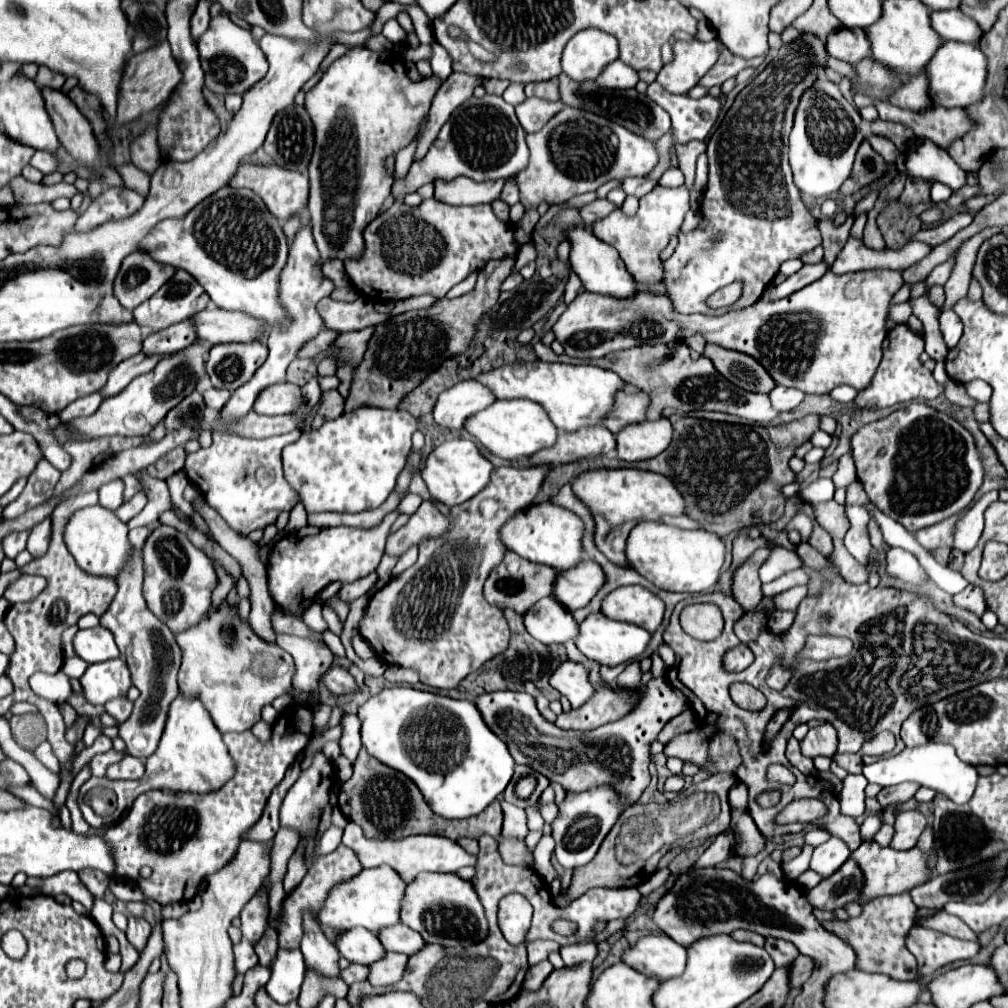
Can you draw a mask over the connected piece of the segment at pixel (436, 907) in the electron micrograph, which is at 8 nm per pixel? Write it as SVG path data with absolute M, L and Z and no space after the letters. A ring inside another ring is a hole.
M422 872L418 880L408 884L406 900L402 900L400 922L416 930L428 944L440 944L444 948L460 946L468 948L482 942L488 936L488 922L484 916L484 906L472 886L472 882L462 880L456 874L430 874Z

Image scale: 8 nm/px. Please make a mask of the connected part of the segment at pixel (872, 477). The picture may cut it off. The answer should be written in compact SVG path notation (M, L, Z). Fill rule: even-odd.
M910 404L882 420L862 426L852 436L852 452L858 468L858 480L866 488L870 502L880 512L900 522L908 532L936 524L952 516L954 510L966 508L984 480L984 466L972 434L952 416L926 404Z

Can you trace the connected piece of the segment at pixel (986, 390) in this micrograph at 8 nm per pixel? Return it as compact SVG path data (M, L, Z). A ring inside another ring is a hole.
M972 380L966 383L966 392L976 400L976 402L988 402L992 395L992 388L983 380Z

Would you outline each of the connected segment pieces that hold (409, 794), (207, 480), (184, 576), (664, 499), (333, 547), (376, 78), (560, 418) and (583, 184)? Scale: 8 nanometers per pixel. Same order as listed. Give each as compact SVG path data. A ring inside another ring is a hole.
M366 748L360 750L360 754L354 762L352 778L346 780L340 786L338 806L350 822L356 822L364 830L364 836L374 838L374 840L386 840L386 838L400 840L400 838L406 838L406 836L412 836L412 834L442 834L450 840L460 840L460 838L478 840L480 836L490 834L500 842L502 858L508 864L522 864L522 866L528 866L528 868L532 866L532 856L528 854L528 848L526 848L524 842L520 842L520 840L518 842L516 840L502 840L502 836L500 836L502 808L500 808L498 800L494 800L494 804L490 804L490 808L486 808L478 816L472 816L470 820L444 820L444 818L436 816L430 810L430 806L422 798L418 786L408 776L404 776L402 772L392 770L390 766L382 764L380 760L370 756L366 752Z
M216 430L212 434L210 448L202 448L194 454L188 454L184 472L186 472L188 480L200 488L200 492L204 494L204 500L226 520L226 524L230 528L234 528L236 532L242 532L242 534L250 534L258 528L266 528L268 524L274 524L282 510L292 510L292 506L296 504L298 494L294 492L294 488L290 488L290 484L286 482L284 472L282 472L282 448L290 442L296 442L300 438L300 434L302 432L290 432L290 434L282 434L282 436L274 436L274 438L256 440L256 438L242 438L242 436L230 434L226 430Z
M158 522L144 542L142 560L144 560L144 600L148 608L172 632L186 628L186 624L194 624L194 620L200 620L204 612L208 612L210 596L216 586L216 572L208 556L202 550L198 550L184 532Z
M638 468L620 470L590 470L580 474L574 484L574 494L590 506L596 520L596 544L600 552L622 568L632 568L626 558L626 540L634 526L640 522L660 522L662 516L680 516L686 512L686 502L676 484L656 472Z
M398 510L386 514L382 524L370 530L348 528L348 526L336 526L336 528L304 526L300 530L286 534L280 542L276 542L268 556L268 566L266 566L268 592L276 604L276 612L272 614L274 632L322 642L322 634L314 632L304 622L306 608L330 582L334 580L354 582L376 570L384 554L384 544L390 534L390 526L398 516L400 516Z
M354 48L334 60L322 80L306 92L306 110L316 128L314 160L308 168L308 210L322 264L332 258L362 258L362 232L380 214L390 196L392 176L386 174L384 160L410 144L440 84L436 76L412 82L400 58Z
M518 362L504 364L494 372L486 372L476 380L484 382L498 398L526 398L538 402L550 412L558 430L576 432L586 426L600 426L614 410L616 394L624 390L624 382L610 370L596 366L572 366L572 364L552 364L552 362Z
M564 108L552 116L542 130L526 136L530 148L530 164L520 172L514 182L520 190L520 202L526 210L538 208L540 202L558 204L576 194L594 192L600 184L612 178L646 176L658 164L656 140L632 134L628 128L594 116L592 112L578 112Z

